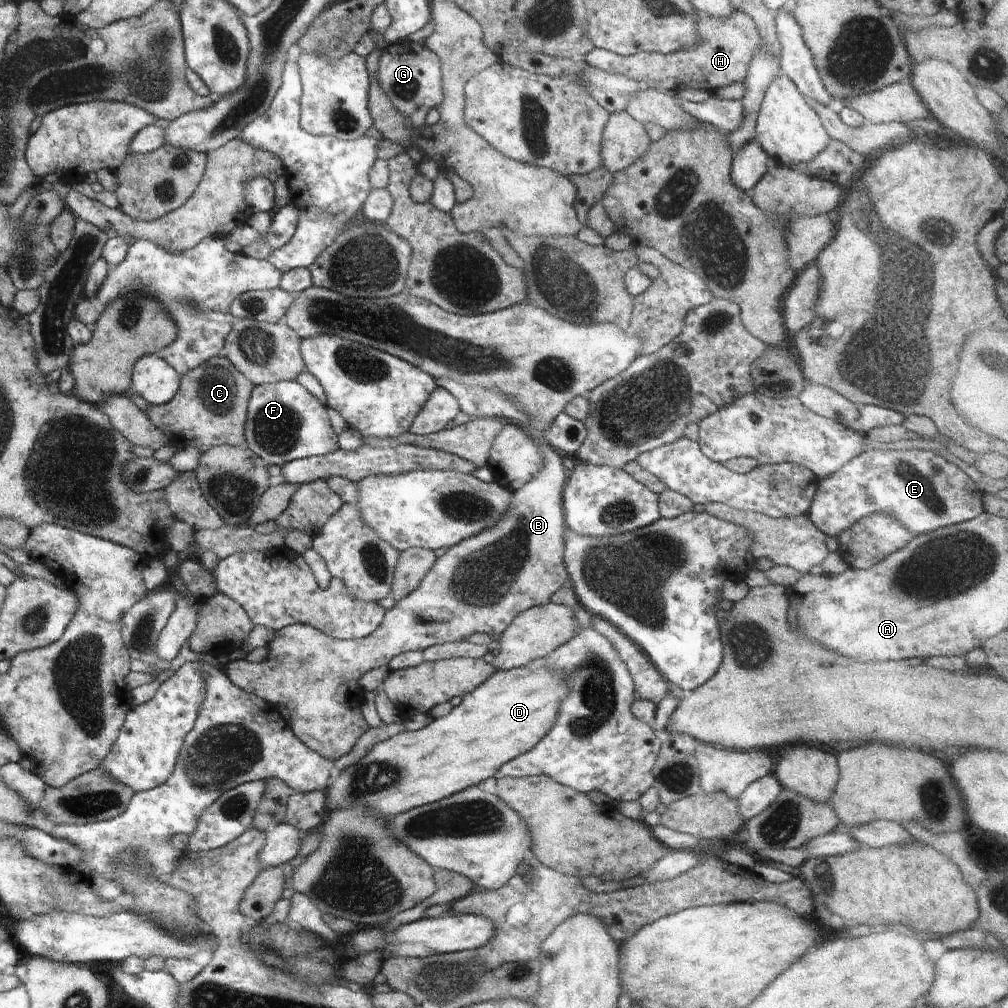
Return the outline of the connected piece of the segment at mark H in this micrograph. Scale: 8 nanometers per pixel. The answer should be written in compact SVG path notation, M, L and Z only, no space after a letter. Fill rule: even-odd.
M737 10L730 18L714 18L699 13L696 30L700 34L700 44L668 54L642 52L622 56L604 49L593 48L582 59L590 66L598 67L604 72L624 74L644 86L671 94L681 88L702 89L711 93L716 88L742 82L745 79L750 60L758 50L761 40L758 28L748 14Z

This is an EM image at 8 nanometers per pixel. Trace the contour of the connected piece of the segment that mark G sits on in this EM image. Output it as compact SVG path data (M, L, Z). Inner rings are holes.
M405 41L392 43L371 58L378 64L378 82L392 106L410 120L410 126L420 128L425 123L426 114L438 109L442 102L442 72L436 54L432 54L426 46L421 48L418 42Z

